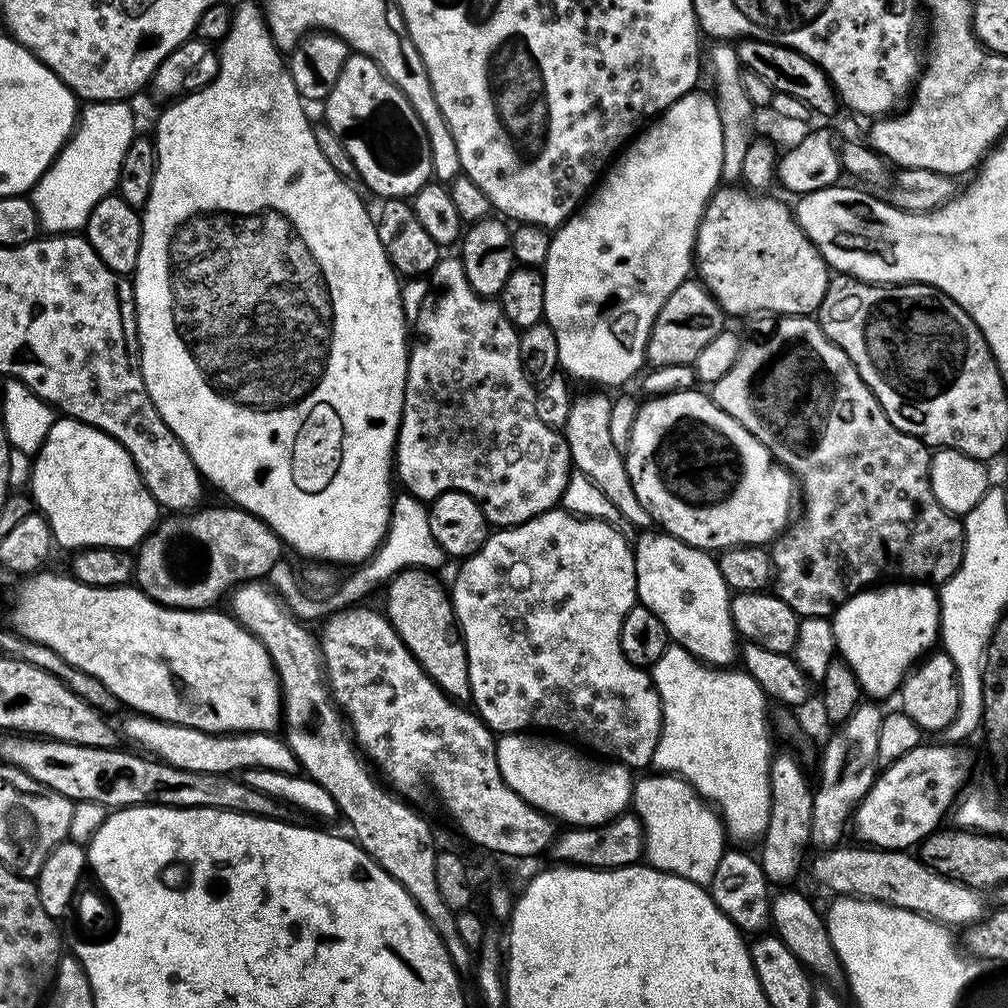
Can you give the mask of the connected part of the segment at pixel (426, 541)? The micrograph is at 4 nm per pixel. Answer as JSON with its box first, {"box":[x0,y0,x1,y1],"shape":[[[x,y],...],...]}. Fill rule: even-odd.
{"box":[266,490,446,622],"shape":[[[404,490],[393,499],[392,513],[388,519],[388,533],[384,535],[384,540],[376,549],[376,553],[365,560],[363,564],[353,567],[348,576],[348,584],[341,588],[337,586],[329,587],[319,594],[302,587],[301,581],[292,573],[292,568],[287,562],[275,564],[269,570],[266,580],[273,592],[288,605],[293,616],[301,622],[319,621],[333,612],[339,612],[342,608],[349,608],[357,605],[363,596],[368,595],[374,588],[387,585],[393,576],[406,568],[427,568],[429,570],[440,570],[446,563],[446,557],[442,546],[434,542],[434,533],[430,531],[430,518],[428,517],[428,504],[425,501],[413,496],[411,492]],[[308,591],[308,592],[303,592]],[[316,595],[316,596],[311,596]],[[320,616],[320,617],[319,617]]]}

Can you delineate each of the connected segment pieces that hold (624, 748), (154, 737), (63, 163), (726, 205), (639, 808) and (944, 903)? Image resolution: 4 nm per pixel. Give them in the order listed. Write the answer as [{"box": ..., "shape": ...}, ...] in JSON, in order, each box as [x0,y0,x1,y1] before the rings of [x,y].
[{"box":[450,506,664,770],"shape":[[[557,506],[551,512],[538,514],[514,528],[493,531],[488,541],[473,556],[467,557],[461,563],[464,565],[461,566],[452,588],[450,584],[450,599],[452,615],[458,625],[459,639],[462,641],[462,660],[468,670],[470,704],[476,715],[492,729],[493,733],[523,733],[525,730],[549,728],[552,731],[549,733],[559,734],[573,741],[581,740],[576,742],[583,745],[585,749],[593,748],[588,750],[601,757],[627,764],[633,770],[639,770],[644,767],[647,769],[651,765],[652,755],[660,737],[660,724],[664,719],[660,709],[660,695],[650,683],[649,673],[643,667],[632,664],[620,652],[620,627],[625,614],[638,602],[636,599],[636,554],[630,540],[627,540],[619,532],[620,530],[617,525],[607,524],[605,520],[590,520],[582,516],[573,516],[571,512]]]},{"box":[120,714,300,775],"shape":[[[130,714],[120,725],[121,733],[142,746],[143,751],[178,769],[229,775],[249,768],[278,770],[297,775],[300,767],[287,743],[273,733],[210,733],[181,724],[170,724],[143,714]]]},{"box":[30,100,137,234],"shape":[[[124,100],[93,101],[83,105],[76,127],[64,144],[64,149],[56,155],[55,162],[42,174],[42,178],[32,187],[30,199],[40,219],[41,229],[48,234],[76,234],[86,226],[90,210],[102,202],[102,198],[116,192],[118,174],[122,158],[126,158],[126,146],[130,146],[132,137],[137,131],[132,121],[132,108]]]},{"box":[694,186,830,317],"shape":[[[720,186],[712,193],[708,199],[708,205],[704,211],[704,216],[700,220],[700,225],[696,231],[696,246],[694,249],[694,272],[701,284],[708,289],[708,292],[718,303],[722,311],[729,317],[748,316],[751,312],[772,312],[781,316],[812,316],[820,309],[822,298],[828,289],[830,279],[830,269],[827,262],[822,258],[822,254],[810,242],[810,238],[797,222],[793,209],[788,208],[780,200],[775,200],[772,194],[757,194],[744,186]]]},{"box":[631,774,726,886],"shape":[[[651,774],[632,786],[631,811],[644,827],[644,856],[651,867],[708,886],[726,851],[724,821],[717,809],[686,783],[671,774]]]},{"box":[812,846,984,926],"shape":[[[837,846],[813,855],[812,872],[836,896],[857,896],[860,900],[876,900],[902,910],[917,912],[945,926],[972,926],[984,916],[984,906],[977,889],[959,881],[939,876],[925,867],[911,851],[890,852],[883,848]]]}]

